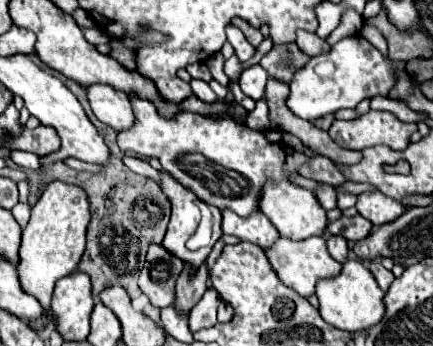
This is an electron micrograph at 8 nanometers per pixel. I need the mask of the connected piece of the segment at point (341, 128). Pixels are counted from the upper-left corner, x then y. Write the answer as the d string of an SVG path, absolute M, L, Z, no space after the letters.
M369 110L355 120L335 120L331 124L331 138L349 150L365 150L385 144L391 150L405 150L411 134L417 132L417 124L401 122L391 112Z

